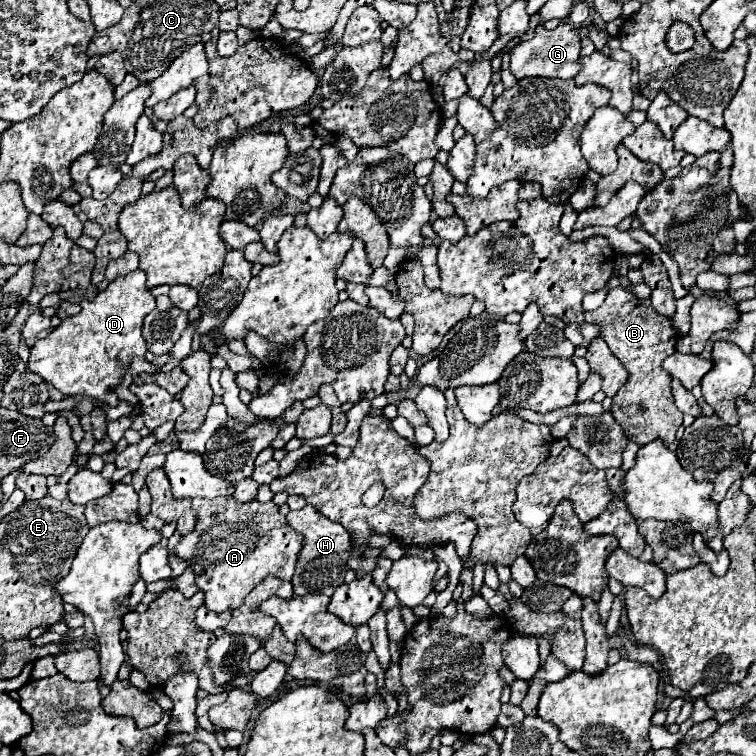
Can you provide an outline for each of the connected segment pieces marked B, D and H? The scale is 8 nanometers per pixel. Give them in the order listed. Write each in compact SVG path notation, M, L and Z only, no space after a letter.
M621 286L609 290L599 310L585 312L585 320L601 326L603 340L607 342L609 350L629 372L625 386L613 398L613 418L623 426L629 440L639 446L657 438L661 438L665 444L671 444L675 440L677 428L683 424L683 412L673 404L671 374L665 374L661 366L661 362L675 352L675 342L679 338L673 322L657 314L649 300L641 302L635 294L625 292Z
M135 270L113 280L91 302L81 302L77 316L65 318L47 338L35 340L29 354L29 372L39 374L45 382L67 396L89 396L103 404L117 406L115 388L135 356L147 352L141 336L143 318L155 308L155 298L145 286L145 272Z
M305 506L297 512L289 512L287 514L287 522L293 530L297 530L299 534L305 536L305 546L299 554L297 566L295 566L295 574L293 574L293 588L297 596L305 596L305 594L325 594L331 596L345 580L345 572L347 572L347 558L351 552L351 538L349 532L337 524L331 522L329 518L321 516L313 506Z

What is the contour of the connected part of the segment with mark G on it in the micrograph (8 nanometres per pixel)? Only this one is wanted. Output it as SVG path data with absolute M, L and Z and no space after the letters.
M563 22L555 30L547 30L543 24L535 28L535 36L527 42L519 42L517 46L511 48L511 72L517 80L527 78L527 76L543 76L543 78L575 78L581 72L581 62L579 62L579 52L581 52L581 38L577 30Z

